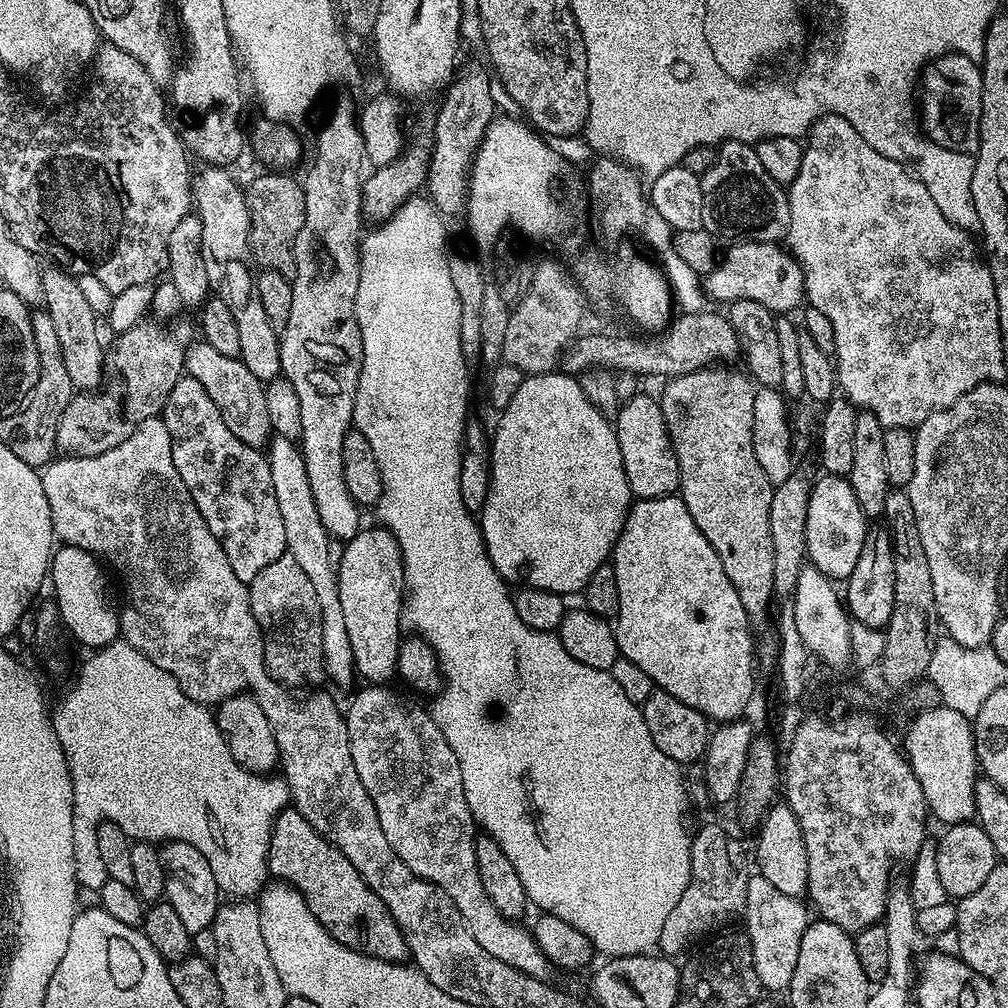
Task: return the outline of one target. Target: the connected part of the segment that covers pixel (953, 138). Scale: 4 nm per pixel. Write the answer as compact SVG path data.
M948 50L945 56L928 60L923 65L918 80L918 120L925 137L929 141L933 140L937 149L945 148L975 157L980 148L983 89L984 74L981 65L955 50Z

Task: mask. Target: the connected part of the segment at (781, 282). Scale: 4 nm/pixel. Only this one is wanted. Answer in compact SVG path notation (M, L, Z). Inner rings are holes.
M746 242L732 244L729 249L725 256L719 257L713 271L703 277L704 291L711 299L713 296L721 300L724 306L736 300L758 302L773 314L792 314L788 312L794 311L796 307L799 309L805 303L804 275L787 247L779 243Z

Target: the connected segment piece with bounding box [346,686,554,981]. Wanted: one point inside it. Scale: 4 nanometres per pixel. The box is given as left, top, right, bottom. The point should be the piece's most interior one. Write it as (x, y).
(404, 761)

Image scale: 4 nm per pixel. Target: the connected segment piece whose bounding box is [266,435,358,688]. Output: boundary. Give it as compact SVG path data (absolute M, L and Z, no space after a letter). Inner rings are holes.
M273 435L266 446L270 476L277 499L278 510L281 511L282 526L285 527L287 555L305 571L307 578L313 584L314 596L318 608L322 610L322 650L324 673L342 688L351 686L357 677L356 663L351 649L350 638L347 637L346 622L343 620L342 600L338 593L336 566L330 562L329 546L332 538L322 526L318 508L314 503L310 482L307 481L304 455L299 445L288 438Z

